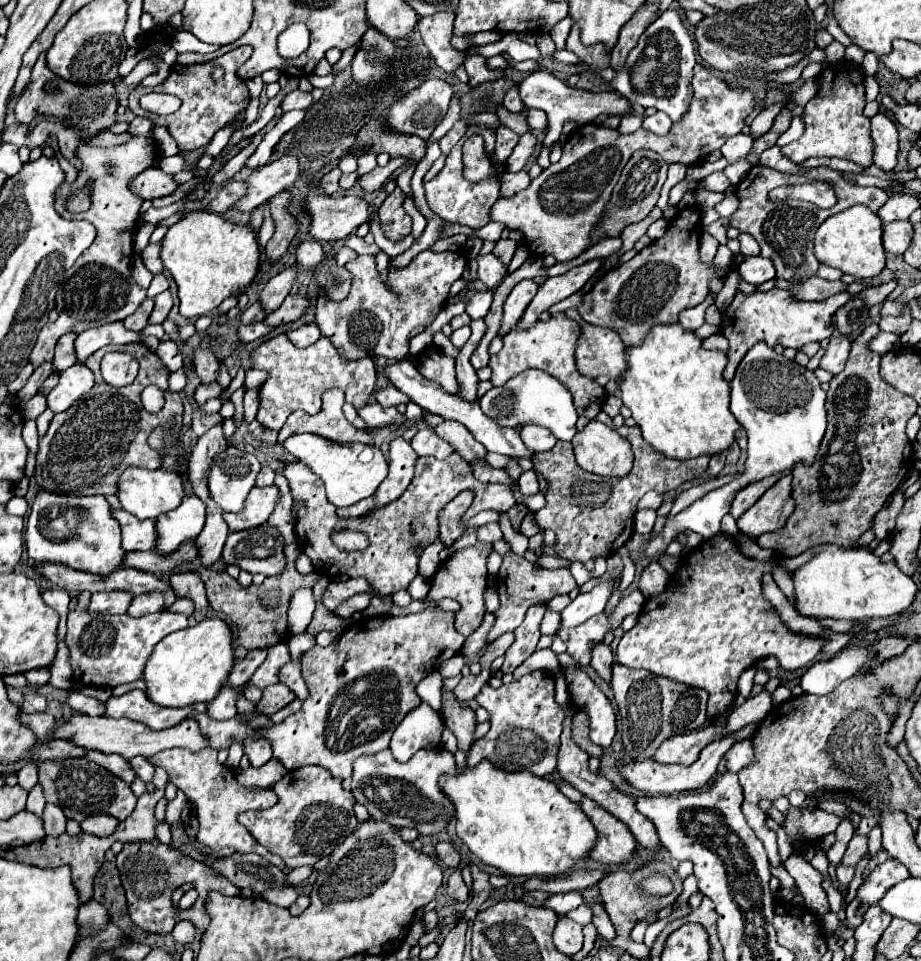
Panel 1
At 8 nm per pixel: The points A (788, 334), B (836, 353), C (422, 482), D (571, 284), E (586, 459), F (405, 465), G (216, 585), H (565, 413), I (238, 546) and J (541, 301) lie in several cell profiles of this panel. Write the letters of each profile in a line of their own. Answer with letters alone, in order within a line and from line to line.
A
B
C
D J
E
F
G
H
I

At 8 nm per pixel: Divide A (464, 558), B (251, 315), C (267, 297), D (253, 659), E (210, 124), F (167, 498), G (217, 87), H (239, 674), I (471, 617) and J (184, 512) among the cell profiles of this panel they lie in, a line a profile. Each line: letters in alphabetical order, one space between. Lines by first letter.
A I
B
C
D H
E G
F
J

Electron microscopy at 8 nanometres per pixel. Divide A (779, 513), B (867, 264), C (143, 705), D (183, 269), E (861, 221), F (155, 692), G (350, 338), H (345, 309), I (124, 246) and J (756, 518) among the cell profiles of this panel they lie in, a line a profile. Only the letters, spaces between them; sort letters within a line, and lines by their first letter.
A J
B E
C
D
F
G H
I

